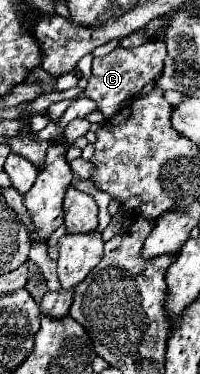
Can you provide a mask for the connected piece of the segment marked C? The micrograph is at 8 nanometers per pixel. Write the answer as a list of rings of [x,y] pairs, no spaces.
[[[148,41],[136,49],[118,47],[104,57],[96,57],[92,63],[92,75],[86,85],[86,97],[90,97],[104,113],[104,117],[110,119],[124,101],[138,95],[146,83],[152,83],[162,75],[162,63],[166,55],[167,50],[162,41]]]

